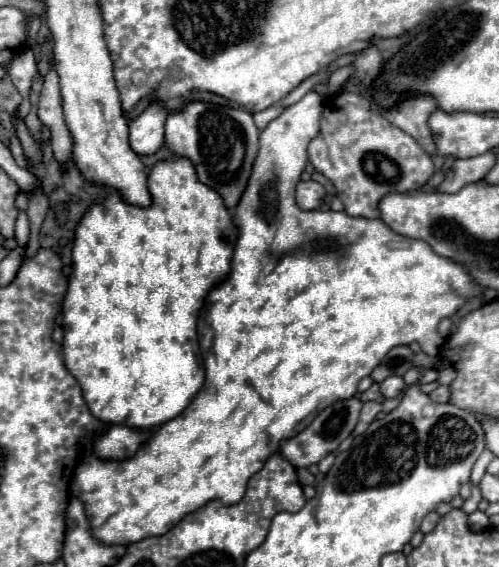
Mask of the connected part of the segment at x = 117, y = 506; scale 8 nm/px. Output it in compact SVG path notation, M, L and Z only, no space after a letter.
M307 92L297 104L285 108L285 112L279 118L269 122L269 126L259 136L259 152L257 152L257 158L253 162L251 178L247 182L247 188L245 188L239 204L233 208L233 220L237 220L237 224L239 224L239 240L237 240L233 252L231 274L225 282L221 282L219 286L215 286L209 292L209 296L205 300L205 308L203 308L203 312L199 316L199 324L197 324L199 348L201 348L201 356L205 362L205 386L197 392L197 396L191 400L191 404L177 418L161 424L159 430L131 458L111 460L111 458L99 458L97 454L87 452L79 462L81 466L75 468L69 492L73 498L83 502L85 514L87 514L89 524L91 524L93 538L97 538L99 542L103 542L107 546L115 546L115 544L127 546L127 544L141 542L141 540L151 538L151 536L163 536L183 516L199 510L201 506L205 506L211 500L223 500L223 504L227 504L227 506L241 502L249 478L263 468L265 460L271 454L275 454L279 450L279 446L281 446L279 442L289 440L295 434L299 434L303 428L307 428L309 422L313 422L313 418L321 410L325 410L329 404L333 404L337 400L353 398L357 392L359 380L369 376L373 372L373 368L381 362L381 358L393 346L419 342L419 346L423 348L425 354L437 356L439 348L443 344L443 338L437 332L439 320L451 318L465 304L467 298L481 294L481 288L479 286L475 288L475 282L471 280L471 276L465 272L463 266L459 266L453 260L437 256L429 248L429 244L425 244L423 240L411 240L407 236L395 234L381 220L353 218L345 212L333 212L333 210L305 211L297 208L295 189L301 180L305 164L307 164L307 144L319 132L321 108L323 108L323 96L319 96L317 92Z

